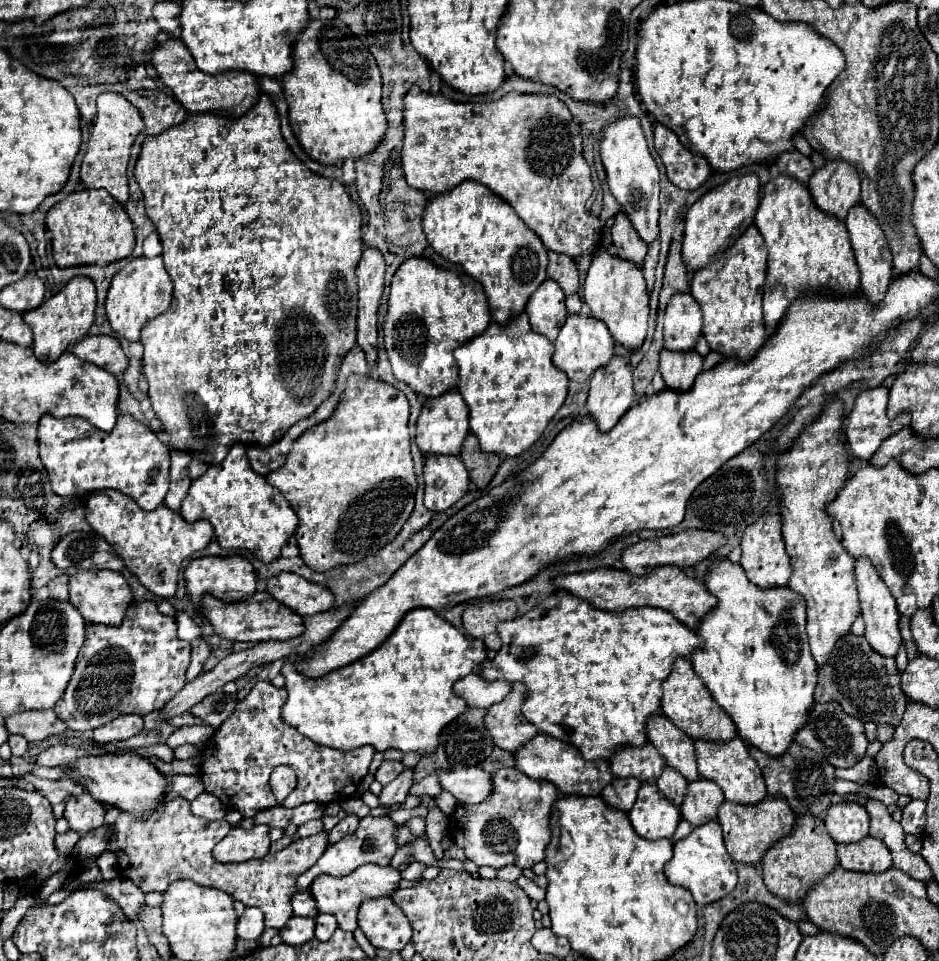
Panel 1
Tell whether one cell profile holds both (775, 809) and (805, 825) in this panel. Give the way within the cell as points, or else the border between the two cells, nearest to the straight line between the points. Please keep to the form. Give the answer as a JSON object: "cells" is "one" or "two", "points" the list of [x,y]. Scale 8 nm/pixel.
{"cells":"two","points":[[759,867],[762,858],[768,853],[768,850],[775,843],[778,843],[782,838],[789,836],[793,832],[797,817]]}

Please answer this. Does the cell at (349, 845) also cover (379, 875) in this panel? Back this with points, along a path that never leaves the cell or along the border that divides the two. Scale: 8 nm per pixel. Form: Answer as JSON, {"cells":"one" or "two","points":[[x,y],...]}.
{"cells":"two","points":[[309,889],[314,880],[322,874],[342,877],[352,874],[354,870],[357,870],[364,864],[390,865]]}

